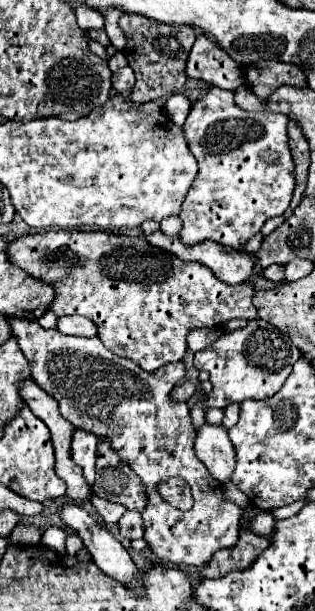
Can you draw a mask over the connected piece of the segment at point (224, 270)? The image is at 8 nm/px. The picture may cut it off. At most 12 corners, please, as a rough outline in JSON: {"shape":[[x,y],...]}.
{"shape":[[162,231],[144,239],[182,261],[198,261],[224,283],[276,289],[254,273],[248,253],[216,241],[182,245]]}

